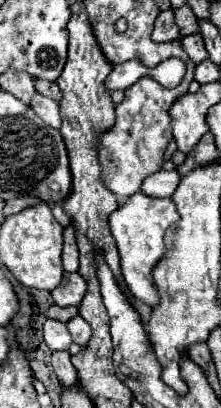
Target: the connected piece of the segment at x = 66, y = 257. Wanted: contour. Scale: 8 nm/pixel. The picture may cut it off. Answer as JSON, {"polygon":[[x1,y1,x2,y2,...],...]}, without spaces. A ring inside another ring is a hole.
{"polygon":[[69,224,69,226,65,228,63,236,65,236,65,246,63,246,63,268,65,268,65,272,77,272,77,268,79,268,79,248,77,248,73,224]]}

